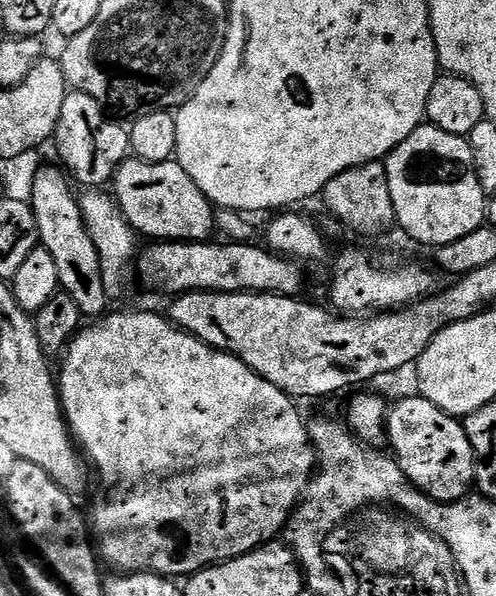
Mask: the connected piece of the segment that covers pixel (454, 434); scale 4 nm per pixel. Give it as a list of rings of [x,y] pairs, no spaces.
[[[412,394],[406,400],[395,403],[389,409],[387,425],[387,444],[391,449],[403,474],[425,495],[433,500],[451,504],[454,500],[464,500],[470,495],[475,484],[477,461],[473,458],[473,447],[465,432],[465,425],[456,416],[448,416],[439,406],[435,406],[420,394]]]

